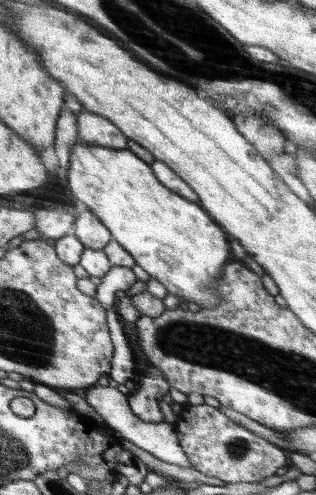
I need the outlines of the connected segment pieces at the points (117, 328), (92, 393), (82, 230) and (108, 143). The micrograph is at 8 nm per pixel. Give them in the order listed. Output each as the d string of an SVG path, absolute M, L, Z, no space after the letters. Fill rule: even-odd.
M106 307L106 310L110 338L114 344L114 360L112 360L109 378L118 384L124 384L127 380L132 379L135 370L135 360L131 352L132 346L125 335L124 328L122 328L116 308Z
M91 386L90 390L86 391L86 402L104 419L104 425L114 432L118 432L120 436L130 440L132 444L139 446L142 450L150 452L152 456L163 460L168 464L178 465L184 468L191 468L188 464L189 458L183 451L179 438L175 433L174 423L170 424L166 421L159 423L147 423L140 420L129 408L127 402L128 396L120 393L112 386Z
M90 210L78 214L74 226L76 226L75 235L80 239L80 242L83 242L86 248L103 250L113 239L108 228Z
M84 109L77 112L76 116L77 140L81 143L94 143L114 149L126 148L128 138L107 118Z

